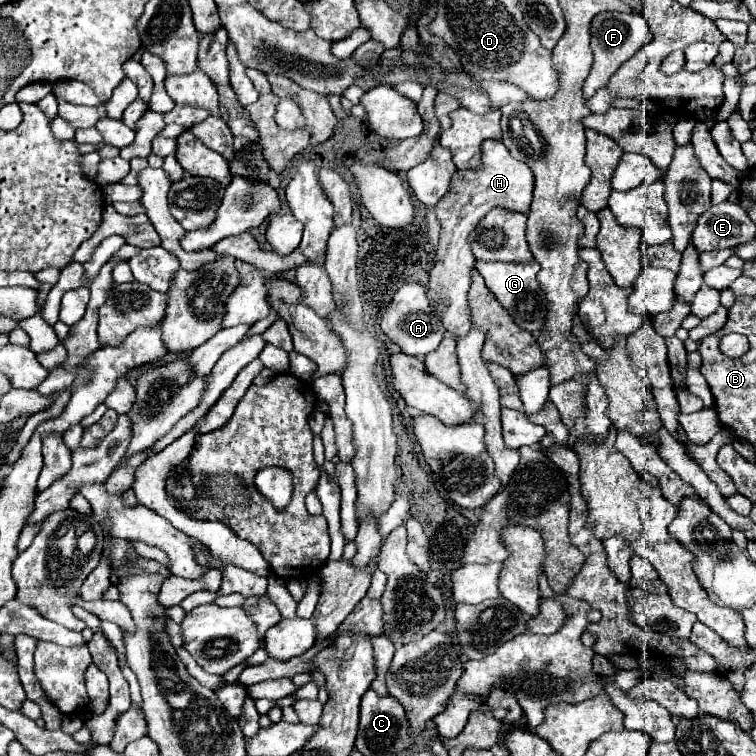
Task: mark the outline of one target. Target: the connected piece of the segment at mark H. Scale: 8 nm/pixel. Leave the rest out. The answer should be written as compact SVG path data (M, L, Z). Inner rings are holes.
M486 140L482 144L482 164L476 170L456 170L450 182L450 190L440 198L434 206L438 212L438 220L442 224L442 236L438 240L438 252L434 260L434 268L430 270L428 282L428 300L434 312L440 316L446 332L456 338L466 336L470 332L470 312L468 312L468 288L470 288L470 272L474 268L474 254L468 244L468 234L476 228L482 216L496 206L528 212L532 202L534 174L526 164L512 158L508 148L500 140Z

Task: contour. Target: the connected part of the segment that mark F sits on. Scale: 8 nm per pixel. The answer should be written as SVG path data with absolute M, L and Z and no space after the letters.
M600 12L590 26L592 38L590 38L590 46L594 52L594 64L592 70L584 82L584 98L594 96L594 92L598 88L604 88L606 82L610 80L610 76L628 60L636 54L636 50L640 50L644 44L648 44L652 40L652 32L650 32L650 24L648 20L640 14L640 12Z

